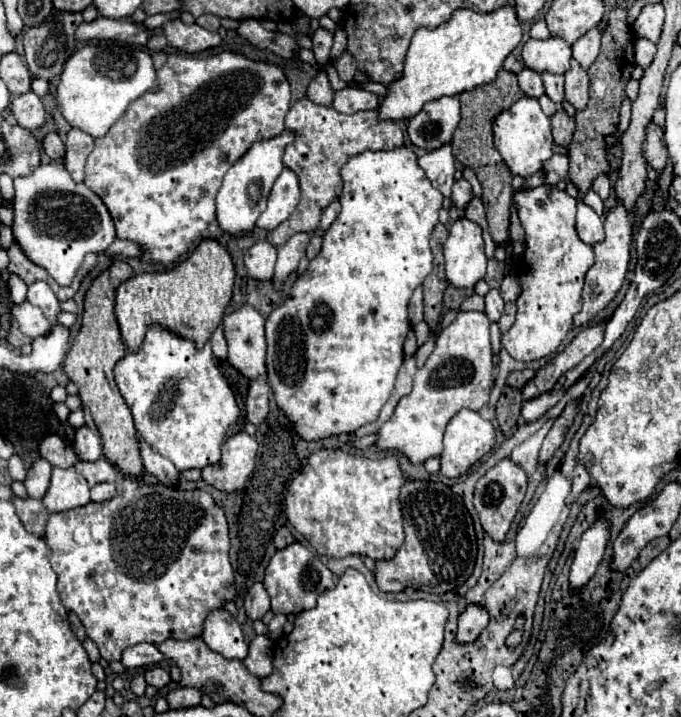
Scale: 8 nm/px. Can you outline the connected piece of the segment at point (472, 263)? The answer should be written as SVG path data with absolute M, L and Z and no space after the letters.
M460 218L450 226L450 236L444 242L444 260L446 260L446 278L456 288L472 288L478 280L486 276L486 256L484 256L484 238L482 228L468 218Z

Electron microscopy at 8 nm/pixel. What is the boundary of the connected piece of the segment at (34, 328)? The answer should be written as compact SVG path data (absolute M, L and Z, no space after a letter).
M24 302L22 306L14 306L12 314L18 320L20 330L26 336L30 336L30 338L48 336L50 330L52 330L52 324L46 320L46 316L42 314L42 310L38 306L32 306L30 302Z

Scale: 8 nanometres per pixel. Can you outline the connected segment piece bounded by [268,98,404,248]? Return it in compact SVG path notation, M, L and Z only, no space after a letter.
M300 98L286 114L286 128L298 132L298 140L290 144L284 152L284 166L294 170L300 180L300 202L296 210L272 232L268 232L268 240L278 248L286 244L286 240L296 232L312 232L318 228L322 210L340 196L342 178L340 168L354 154L364 150L392 150L404 144L402 130L392 120L380 120L376 110L342 114L328 106L318 106L308 98Z

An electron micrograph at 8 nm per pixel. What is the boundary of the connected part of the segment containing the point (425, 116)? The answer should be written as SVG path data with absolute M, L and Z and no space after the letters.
M442 96L426 102L424 108L408 120L408 136L414 146L424 150L440 148L452 140L452 132L460 120L460 104L456 96Z

